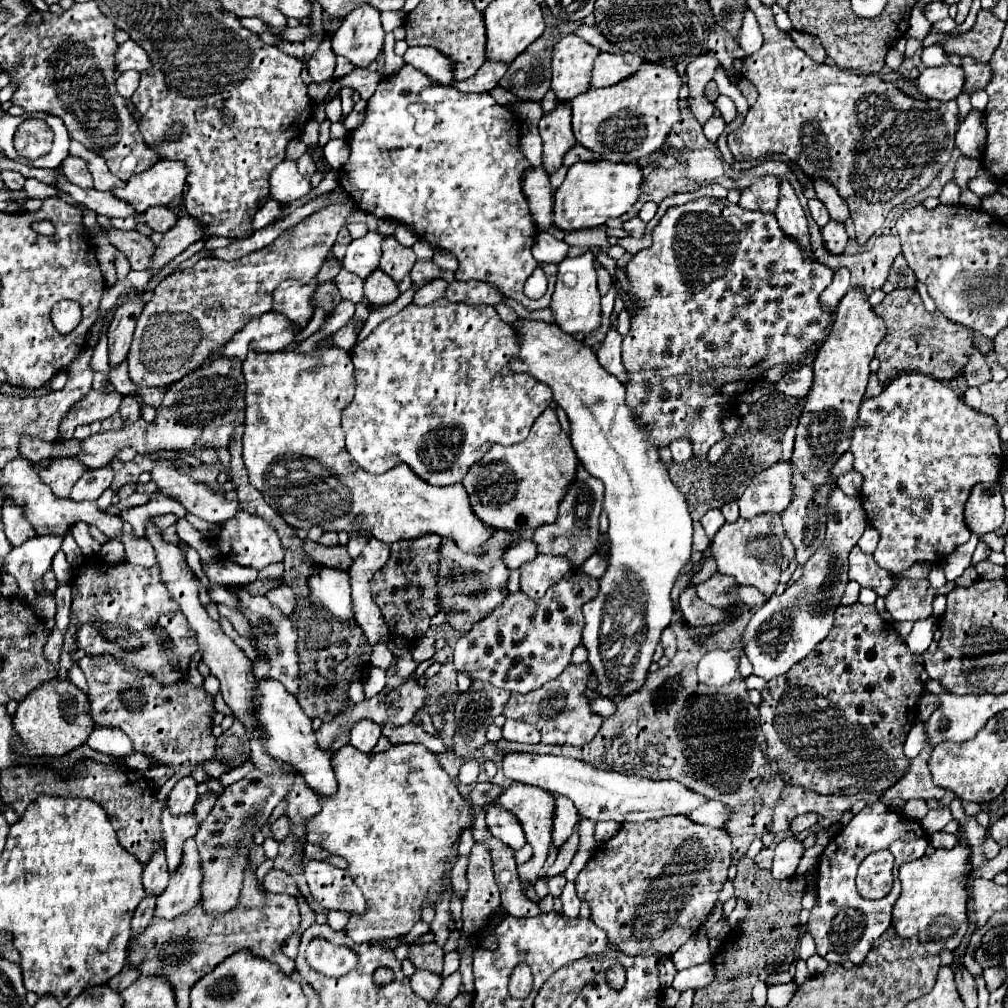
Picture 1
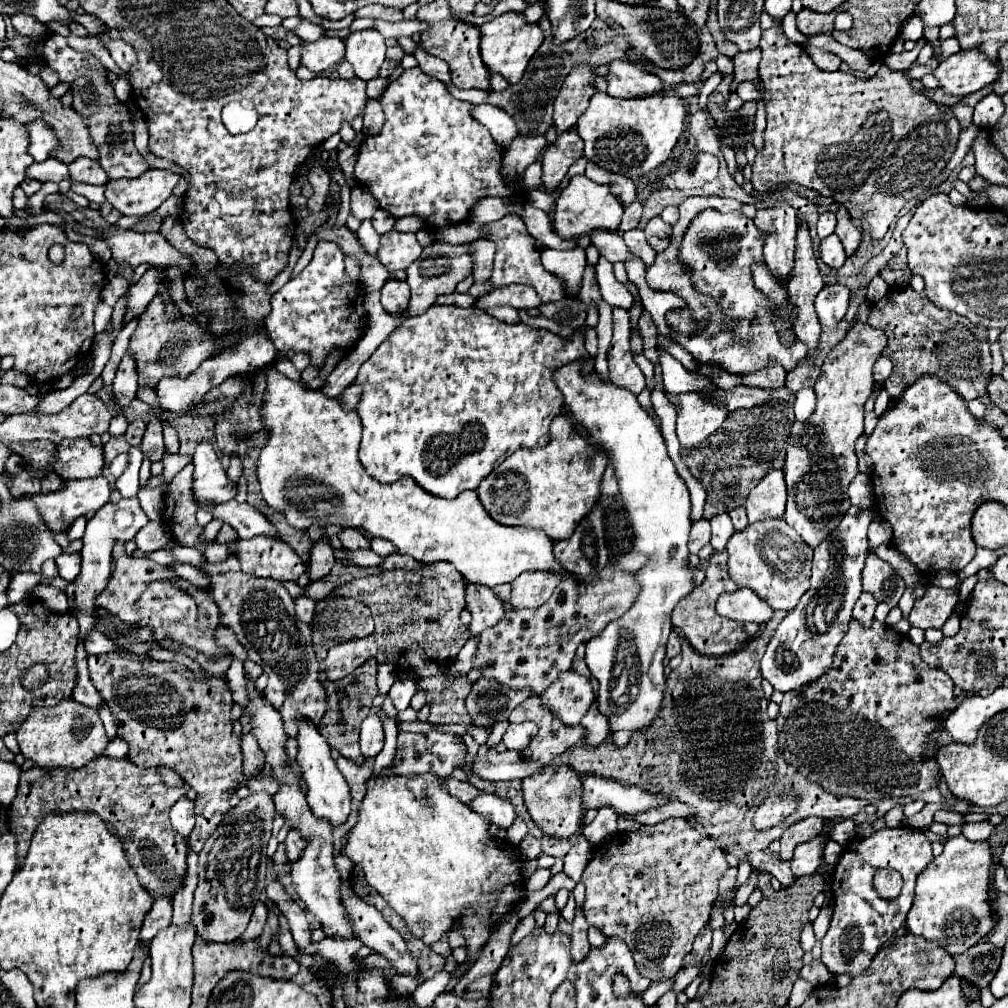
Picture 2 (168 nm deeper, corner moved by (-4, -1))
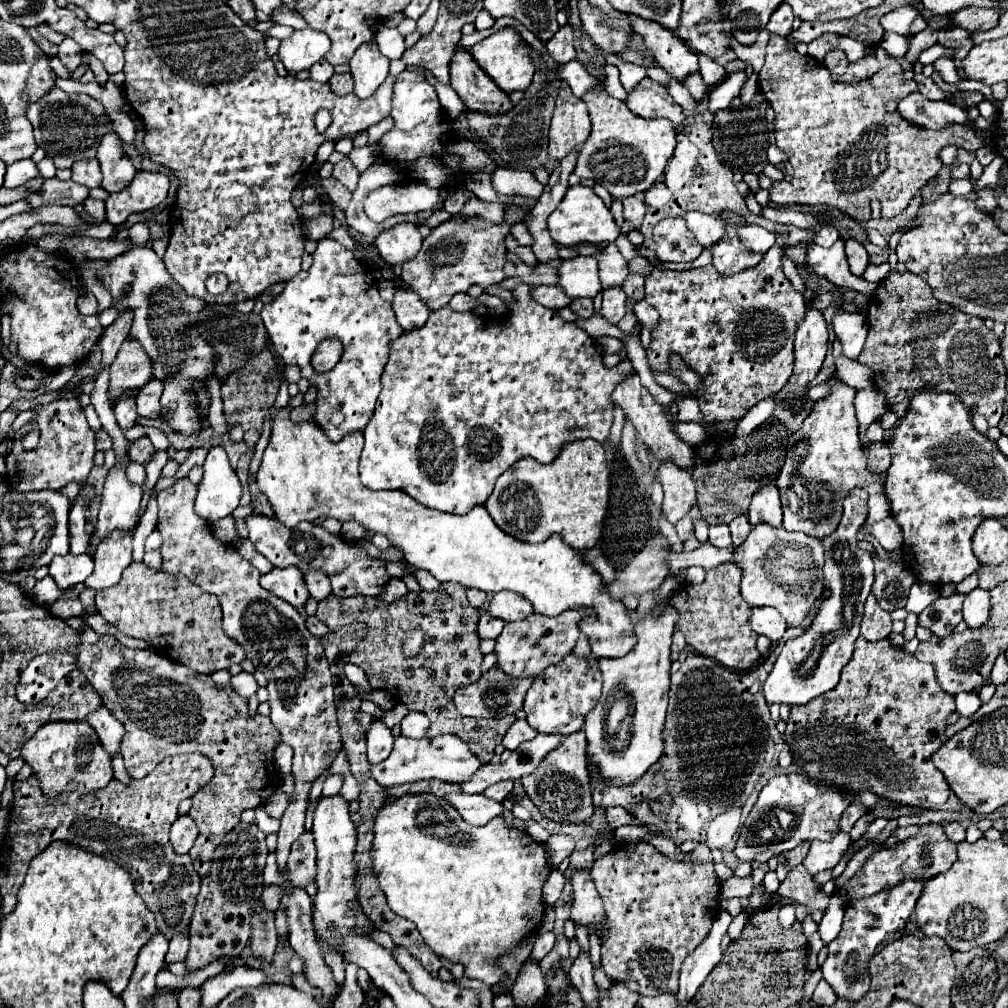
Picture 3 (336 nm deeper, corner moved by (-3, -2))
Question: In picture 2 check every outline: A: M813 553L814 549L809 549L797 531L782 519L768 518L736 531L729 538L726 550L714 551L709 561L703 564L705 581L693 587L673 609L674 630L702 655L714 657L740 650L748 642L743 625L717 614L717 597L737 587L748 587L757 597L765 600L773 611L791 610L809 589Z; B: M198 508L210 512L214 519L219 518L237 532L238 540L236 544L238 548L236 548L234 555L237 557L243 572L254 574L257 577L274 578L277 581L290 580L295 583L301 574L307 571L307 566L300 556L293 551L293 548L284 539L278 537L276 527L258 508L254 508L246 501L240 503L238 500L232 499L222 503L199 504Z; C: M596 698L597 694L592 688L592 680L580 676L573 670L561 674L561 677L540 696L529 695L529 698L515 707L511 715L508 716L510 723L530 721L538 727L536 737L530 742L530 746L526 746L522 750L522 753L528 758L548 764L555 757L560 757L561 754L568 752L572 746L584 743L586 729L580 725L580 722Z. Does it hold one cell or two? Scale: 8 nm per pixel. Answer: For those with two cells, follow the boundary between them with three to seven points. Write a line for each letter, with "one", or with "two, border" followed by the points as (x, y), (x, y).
A: two, border (726, 550), (728, 576), (737, 586)
B: two, border (277, 537), (261, 533), (249, 538), (238, 538)
C: two, border (540, 696), (540, 700), (566, 724), (579, 725)

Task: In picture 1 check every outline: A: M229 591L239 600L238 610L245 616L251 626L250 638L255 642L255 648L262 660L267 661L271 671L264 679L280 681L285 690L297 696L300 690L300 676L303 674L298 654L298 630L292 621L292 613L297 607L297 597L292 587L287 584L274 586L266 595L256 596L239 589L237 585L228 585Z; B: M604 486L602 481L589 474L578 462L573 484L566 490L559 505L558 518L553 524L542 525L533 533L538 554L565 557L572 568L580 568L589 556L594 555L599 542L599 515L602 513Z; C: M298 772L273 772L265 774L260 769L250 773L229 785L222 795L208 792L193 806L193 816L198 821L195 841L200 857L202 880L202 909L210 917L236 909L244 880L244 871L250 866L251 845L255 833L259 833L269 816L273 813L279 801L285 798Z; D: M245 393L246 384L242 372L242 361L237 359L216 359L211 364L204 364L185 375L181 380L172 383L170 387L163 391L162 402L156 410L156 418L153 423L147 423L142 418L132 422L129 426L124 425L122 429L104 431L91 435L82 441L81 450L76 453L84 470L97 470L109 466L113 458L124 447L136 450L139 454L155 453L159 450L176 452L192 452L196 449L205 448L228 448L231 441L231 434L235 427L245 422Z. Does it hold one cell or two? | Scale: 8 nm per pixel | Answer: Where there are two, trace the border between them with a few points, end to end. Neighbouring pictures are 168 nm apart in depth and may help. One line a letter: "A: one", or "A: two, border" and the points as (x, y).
A: two, border (266, 595), (271, 602), (290, 617)
B: one
C: two, border (218, 795), (213, 807), (198, 824)
D: one

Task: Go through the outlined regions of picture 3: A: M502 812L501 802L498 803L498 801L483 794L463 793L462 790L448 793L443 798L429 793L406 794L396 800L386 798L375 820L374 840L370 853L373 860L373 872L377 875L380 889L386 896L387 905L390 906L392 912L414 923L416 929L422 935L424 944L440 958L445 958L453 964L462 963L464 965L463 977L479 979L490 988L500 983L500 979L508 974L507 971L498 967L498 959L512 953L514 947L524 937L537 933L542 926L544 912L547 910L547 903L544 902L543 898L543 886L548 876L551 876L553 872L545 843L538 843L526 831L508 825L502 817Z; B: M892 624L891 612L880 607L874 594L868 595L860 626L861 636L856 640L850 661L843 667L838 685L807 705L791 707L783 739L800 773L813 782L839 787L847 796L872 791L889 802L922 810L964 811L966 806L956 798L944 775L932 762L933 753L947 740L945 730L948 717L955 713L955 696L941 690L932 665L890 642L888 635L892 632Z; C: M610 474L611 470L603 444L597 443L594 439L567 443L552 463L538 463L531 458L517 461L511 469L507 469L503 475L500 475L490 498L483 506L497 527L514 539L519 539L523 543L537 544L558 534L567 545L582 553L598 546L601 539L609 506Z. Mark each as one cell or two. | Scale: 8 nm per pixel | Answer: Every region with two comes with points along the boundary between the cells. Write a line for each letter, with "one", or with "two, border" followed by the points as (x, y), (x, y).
A: two, border (442, 798), (470, 824), (485, 825), (495, 816), (501, 816)
B: two, border (861, 636), (863, 635), (870, 641), (881, 638), (888, 639)
C: one

